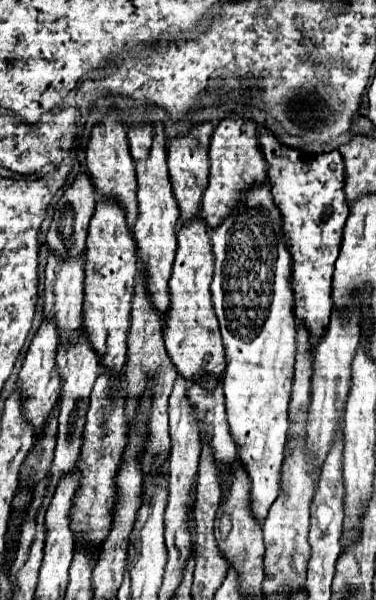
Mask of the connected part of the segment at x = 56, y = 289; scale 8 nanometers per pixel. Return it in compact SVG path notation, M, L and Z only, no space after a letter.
M50 252L44 280L44 316L54 316L58 330L82 326L84 302L84 256L60 262Z

